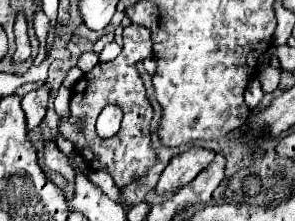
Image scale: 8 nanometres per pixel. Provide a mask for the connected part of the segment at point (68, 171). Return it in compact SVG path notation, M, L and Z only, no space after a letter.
M45 143L45 167L61 173L67 179L67 197L75 195L75 169L67 161L67 157L57 149L55 143Z

